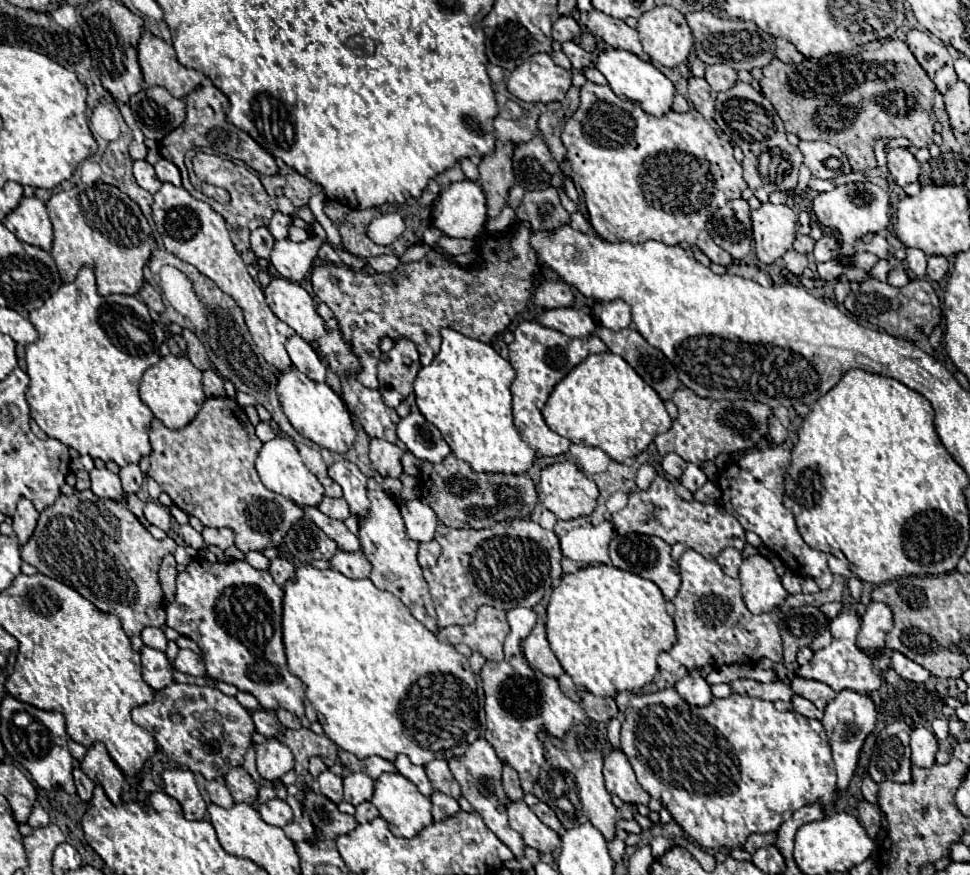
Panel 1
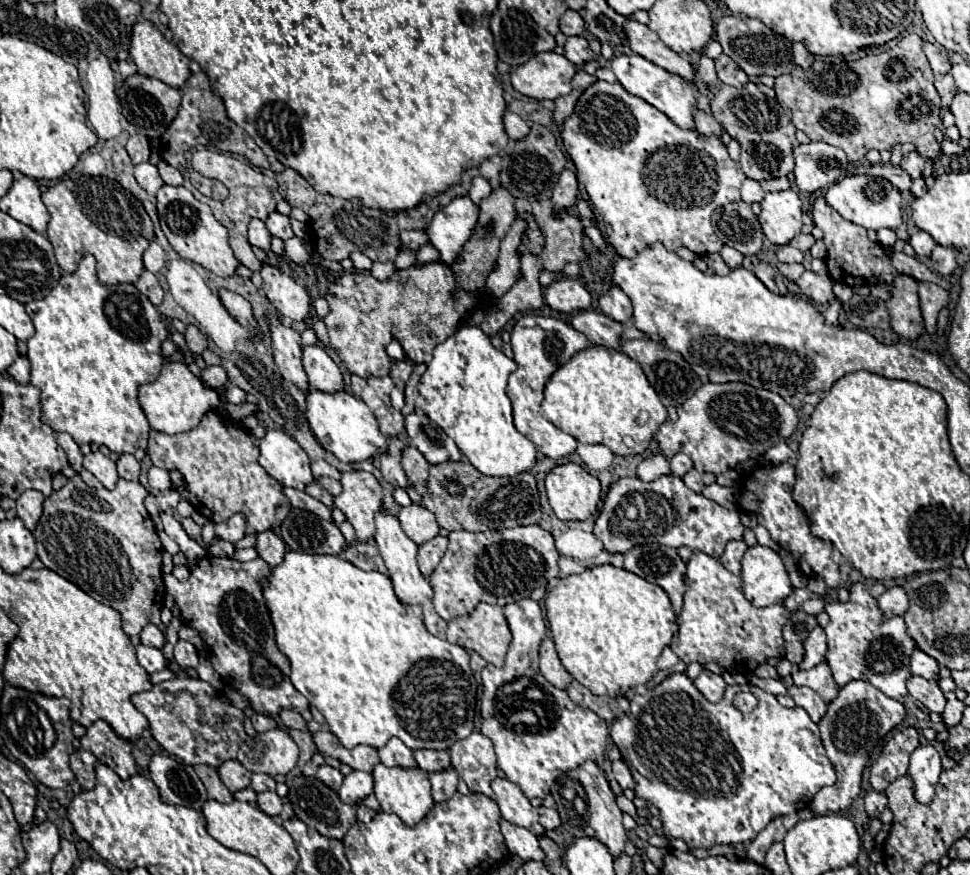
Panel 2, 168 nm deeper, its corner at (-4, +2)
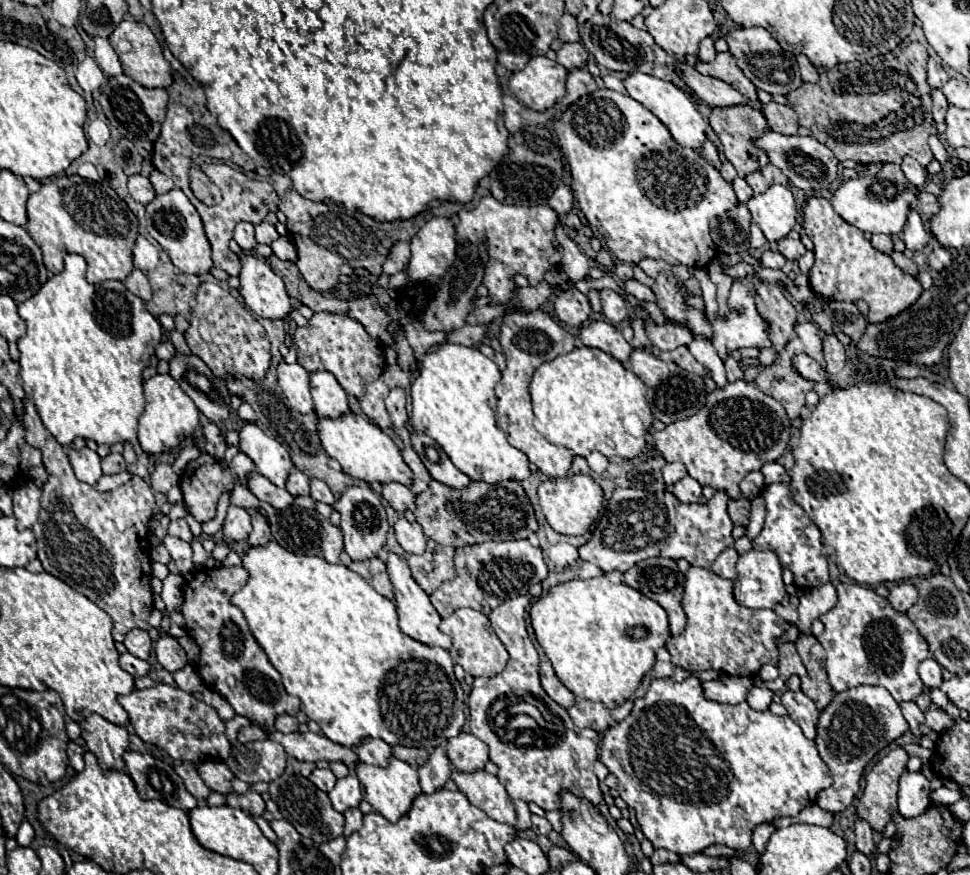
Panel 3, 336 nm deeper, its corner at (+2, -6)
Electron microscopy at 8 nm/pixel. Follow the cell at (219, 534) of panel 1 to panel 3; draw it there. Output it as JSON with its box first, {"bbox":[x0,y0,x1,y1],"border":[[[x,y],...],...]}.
{"bbox":[224,504,252,542],"border":[[[230,504],[228,516],[224,520],[224,536],[232,542],[242,542],[248,538],[250,532],[252,532],[250,514],[244,508]]]}

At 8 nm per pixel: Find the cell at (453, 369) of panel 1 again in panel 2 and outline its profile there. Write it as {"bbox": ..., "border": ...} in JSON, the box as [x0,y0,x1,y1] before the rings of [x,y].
{"bbox":[418,326,536,476],"border":[[[462,326],[454,336],[446,338],[434,348],[434,358],[418,384],[422,412],[432,422],[436,422],[456,442],[468,462],[486,476],[518,476],[530,470],[536,462],[536,446],[516,430],[512,418],[512,402],[506,394],[508,376],[514,370],[516,362],[496,350],[490,344],[490,338],[478,326]]]}

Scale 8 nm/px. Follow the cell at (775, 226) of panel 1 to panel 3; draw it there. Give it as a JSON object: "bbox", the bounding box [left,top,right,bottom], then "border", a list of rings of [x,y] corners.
{"bbox":[746,184,796,242],"border":[[[772,184],[764,194],[756,194],[746,202],[752,222],[760,226],[768,242],[778,242],[796,224],[796,202],[792,192],[782,184]]]}

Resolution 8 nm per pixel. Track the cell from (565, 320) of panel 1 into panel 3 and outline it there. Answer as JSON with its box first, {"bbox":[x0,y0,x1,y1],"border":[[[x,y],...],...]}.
{"bbox":[580,322,632,368],"border":[[[592,322],[590,326],[582,328],[580,338],[586,346],[600,348],[600,350],[612,354],[628,368],[628,358],[630,358],[632,346],[624,340],[618,326],[614,326],[610,322]]]}

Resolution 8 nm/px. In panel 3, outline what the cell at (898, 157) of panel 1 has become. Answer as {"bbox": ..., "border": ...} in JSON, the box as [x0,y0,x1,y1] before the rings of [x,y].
{"bbox":[902,156,928,188],"border":[[[906,156],[906,158],[904,158],[904,162],[902,162],[902,170],[904,170],[906,178],[908,178],[916,188],[924,188],[928,172],[926,172],[926,168],[922,168],[922,166],[920,166],[920,162],[916,162],[914,158]]]}

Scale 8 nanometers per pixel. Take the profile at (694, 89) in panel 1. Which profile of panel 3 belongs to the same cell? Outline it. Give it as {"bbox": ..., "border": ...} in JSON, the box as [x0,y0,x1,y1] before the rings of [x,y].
{"bbox":[698,36,716,62],"border":[[[708,36],[700,42],[700,52],[698,52],[698,58],[704,60],[704,62],[712,62],[716,56],[716,50],[714,50],[714,38]]]}

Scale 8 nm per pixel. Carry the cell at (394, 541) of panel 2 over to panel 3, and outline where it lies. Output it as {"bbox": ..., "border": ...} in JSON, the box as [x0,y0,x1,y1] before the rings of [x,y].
{"bbox":[386,554,452,650],"border":[[[388,554],[388,560],[386,560],[386,566],[388,566],[388,574],[390,574],[390,580],[396,588],[396,608],[398,608],[398,618],[400,618],[400,630],[422,642],[422,644],[428,644],[428,646],[440,646],[444,650],[450,650],[452,646],[452,640],[440,632],[440,616],[436,612],[436,608],[432,606],[430,602],[430,596],[416,584],[416,580],[412,578],[410,574],[410,568],[406,564],[406,560],[402,560],[400,556],[396,554]]]}

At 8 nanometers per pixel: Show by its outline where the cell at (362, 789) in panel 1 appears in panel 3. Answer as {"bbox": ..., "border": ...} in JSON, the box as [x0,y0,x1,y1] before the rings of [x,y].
{"bbox":[328,774,362,812],"border":[[[354,774],[340,778],[336,782],[336,786],[328,792],[334,810],[338,812],[346,812],[348,808],[356,808],[362,800],[362,786],[358,782],[358,778]]]}

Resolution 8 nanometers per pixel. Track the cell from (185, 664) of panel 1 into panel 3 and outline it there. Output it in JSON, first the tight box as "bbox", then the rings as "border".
{"bbox":[154,636,186,672],"border":[[[160,636],[160,640],[154,646],[156,652],[156,660],[162,668],[166,668],[168,672],[176,672],[182,670],[186,666],[186,652],[182,650],[182,646],[178,644],[178,640],[174,640],[172,636]]]}

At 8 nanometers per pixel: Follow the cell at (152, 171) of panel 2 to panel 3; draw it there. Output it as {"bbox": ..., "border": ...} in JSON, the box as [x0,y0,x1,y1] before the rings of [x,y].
{"bbox":[128,174,156,206],"border":[[[134,174],[134,176],[128,178],[128,190],[130,190],[130,196],[132,196],[136,202],[144,204],[144,206],[150,204],[150,202],[154,200],[154,196],[156,196],[150,180],[144,178],[142,174]]]}

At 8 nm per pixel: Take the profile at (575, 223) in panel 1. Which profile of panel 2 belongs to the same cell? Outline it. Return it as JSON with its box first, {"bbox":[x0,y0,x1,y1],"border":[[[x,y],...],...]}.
{"bbox":[584,225,606,251],"border":[[[592,225],[590,227],[585,228],[584,230],[585,235],[592,241],[592,243],[600,250],[605,251],[606,243],[605,240],[600,232],[600,230]]]}

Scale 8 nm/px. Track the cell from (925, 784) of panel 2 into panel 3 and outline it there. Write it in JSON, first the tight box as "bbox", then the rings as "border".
{"bbox":[898,772,930,818],"border":[[[904,772],[900,778],[900,790],[898,790],[898,812],[902,818],[916,818],[922,814],[928,806],[928,792],[930,784],[922,772]]]}

